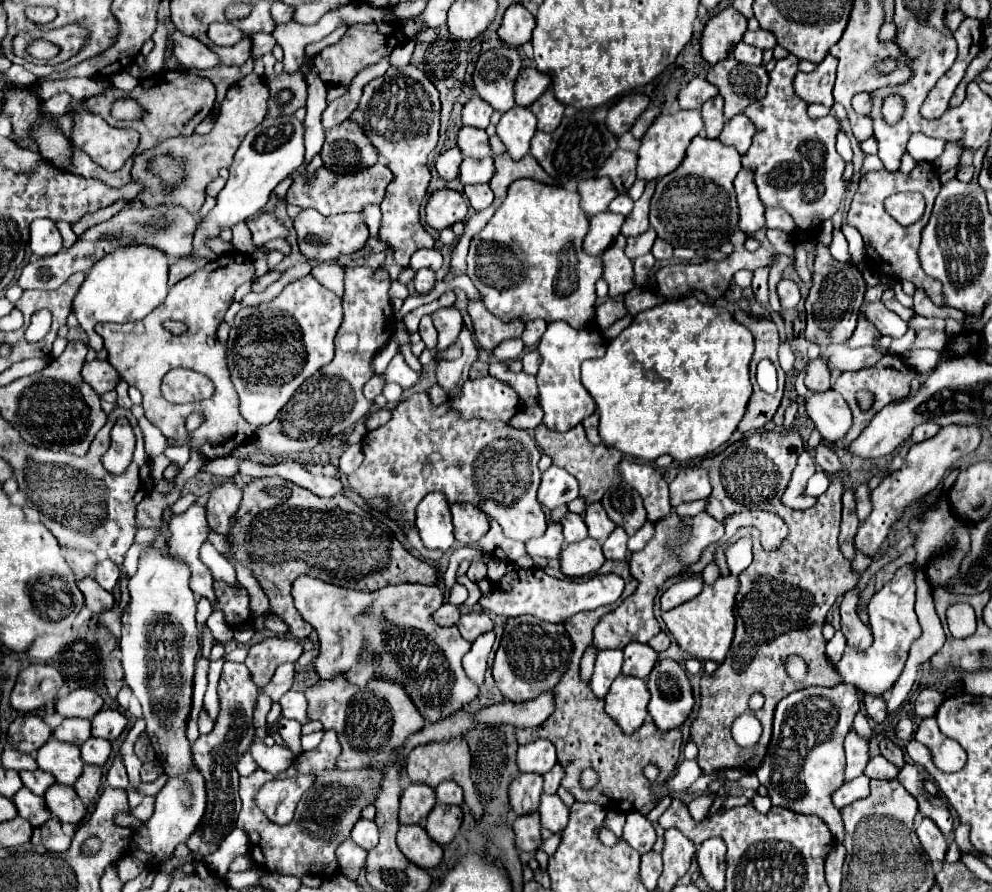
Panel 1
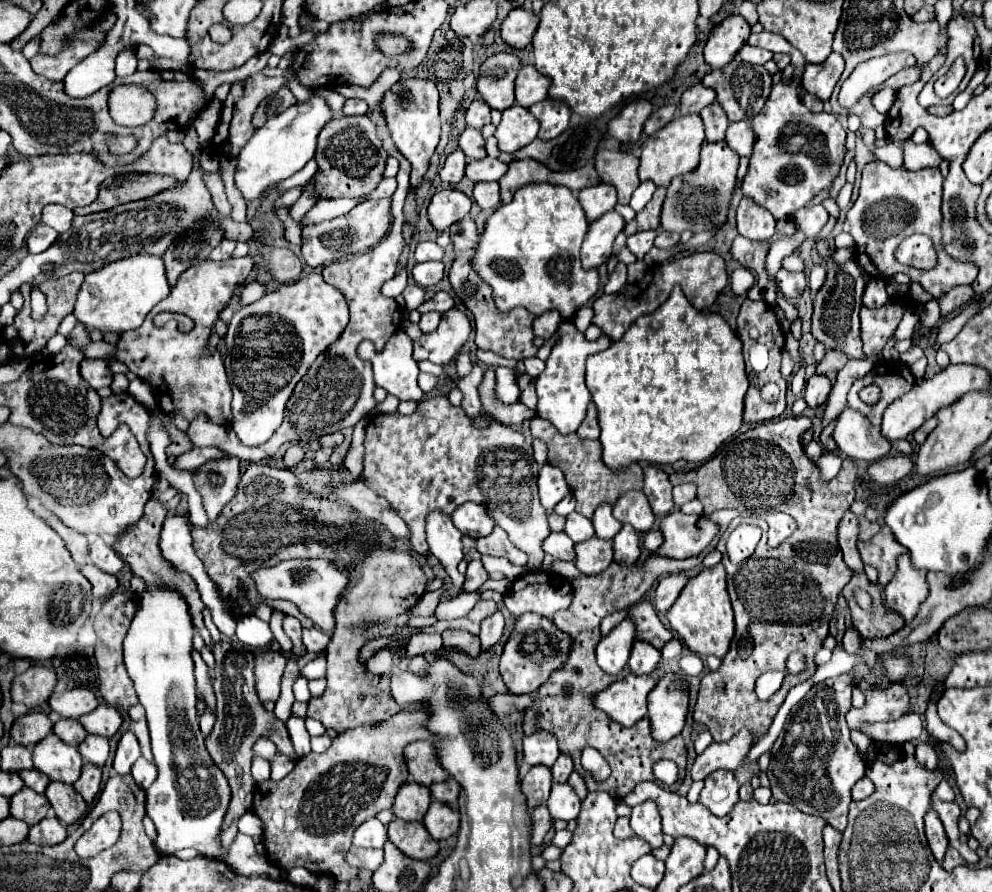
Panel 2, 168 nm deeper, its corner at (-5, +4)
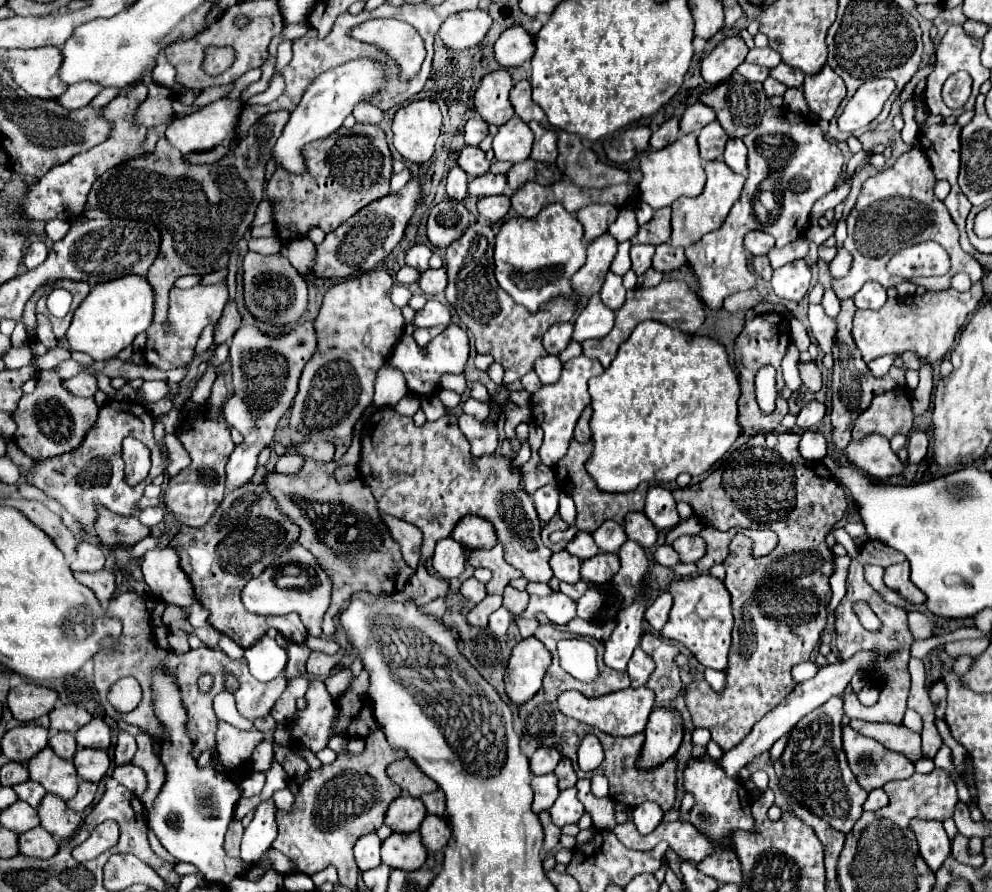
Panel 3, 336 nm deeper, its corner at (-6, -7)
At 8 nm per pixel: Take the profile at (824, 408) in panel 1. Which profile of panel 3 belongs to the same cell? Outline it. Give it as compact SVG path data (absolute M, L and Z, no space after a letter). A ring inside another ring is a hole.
M867 434L861 440L851 440L845 456L873 478L891 478L901 474L905 468L905 464L901 464L897 454L891 450L889 440L879 434Z

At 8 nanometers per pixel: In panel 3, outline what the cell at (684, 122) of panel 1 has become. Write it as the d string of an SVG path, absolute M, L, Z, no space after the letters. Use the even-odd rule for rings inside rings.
M683 134L679 140L669 144L663 150L643 152L639 158L643 178L639 182L639 198L647 202L651 208L671 206L679 196L699 196L705 186L705 172L699 156L699 144L695 134Z

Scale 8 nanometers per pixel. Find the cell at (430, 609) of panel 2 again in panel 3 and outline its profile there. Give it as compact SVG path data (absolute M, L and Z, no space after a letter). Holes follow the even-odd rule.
M340 649L337 654L325 654L325 652L319 652L315 650L309 660L307 660L307 672L311 676L321 676L321 678L327 678L331 674L331 670L335 668L335 664L339 664L339 660L343 658L344 651Z

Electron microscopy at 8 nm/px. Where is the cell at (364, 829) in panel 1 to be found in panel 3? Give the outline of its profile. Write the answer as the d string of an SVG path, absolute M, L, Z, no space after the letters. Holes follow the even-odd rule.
M375 832L361 836L355 844L355 860L359 870L371 870L379 866L381 864L379 850L381 850L381 838Z

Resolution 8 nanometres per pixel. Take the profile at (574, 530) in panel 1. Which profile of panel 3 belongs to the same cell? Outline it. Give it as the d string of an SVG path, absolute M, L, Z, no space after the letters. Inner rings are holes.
M577 532L567 544L567 552L585 560L585 558L595 556L599 552L599 548L597 548L597 544L589 532Z

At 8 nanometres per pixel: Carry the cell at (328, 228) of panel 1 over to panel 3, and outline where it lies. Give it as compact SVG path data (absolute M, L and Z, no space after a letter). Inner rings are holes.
M411 178L399 194L393 194L393 196L389 194L375 200L375 204L369 204L367 208L359 210L355 216L343 222L335 232L329 232L325 240L315 246L313 276L315 278L345 278L345 276L363 274L375 268L375 264L381 262L385 256L389 256L391 250L403 238L403 230L415 212L419 194L421 194L419 182L417 178Z

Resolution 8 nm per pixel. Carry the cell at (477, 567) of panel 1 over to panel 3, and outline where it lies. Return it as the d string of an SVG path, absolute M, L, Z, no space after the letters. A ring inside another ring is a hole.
M469 578L461 584L461 594L471 600L473 604L479 604L487 594L485 594L485 584L481 584L477 578Z

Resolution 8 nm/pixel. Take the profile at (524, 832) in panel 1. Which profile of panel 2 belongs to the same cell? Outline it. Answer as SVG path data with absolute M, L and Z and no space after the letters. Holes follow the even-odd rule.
M538 805L532 811L532 845L548 845L554 837L554 823L546 805Z

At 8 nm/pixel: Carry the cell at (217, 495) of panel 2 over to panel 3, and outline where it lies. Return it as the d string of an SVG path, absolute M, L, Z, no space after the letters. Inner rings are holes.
M201 410L197 418L185 422L185 432L179 434L179 440L191 454L191 464L169 480L163 500L179 522L201 528L211 520L215 508L219 508L225 498L225 464L235 450L235 444L229 434L229 424L225 420L213 420L207 410Z

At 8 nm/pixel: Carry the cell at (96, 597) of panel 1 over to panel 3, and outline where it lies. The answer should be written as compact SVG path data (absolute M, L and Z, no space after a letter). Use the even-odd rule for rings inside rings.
M107 570L93 572L93 574L89 574L89 572L75 572L75 578L83 586L91 588L99 602L107 602L113 596L113 592L115 592L115 576L111 572L107 572Z

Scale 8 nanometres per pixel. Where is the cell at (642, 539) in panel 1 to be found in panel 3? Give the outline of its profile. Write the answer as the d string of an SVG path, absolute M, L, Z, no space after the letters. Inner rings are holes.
M669 544L657 546L657 550L655 550L653 558L655 558L655 562L657 562L657 564L661 564L661 566L673 566L673 564L677 564L677 562L679 562L677 552L675 552L675 550L673 550L673 546L669 546Z

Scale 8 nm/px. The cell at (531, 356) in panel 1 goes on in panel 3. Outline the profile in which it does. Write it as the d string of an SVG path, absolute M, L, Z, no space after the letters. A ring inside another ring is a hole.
M529 372L529 374L525 374L523 378L521 378L521 384L523 384L523 388L529 392L529 394L533 394L533 392L537 392L543 384L541 384L541 380L539 380L539 376L535 374L535 372Z

